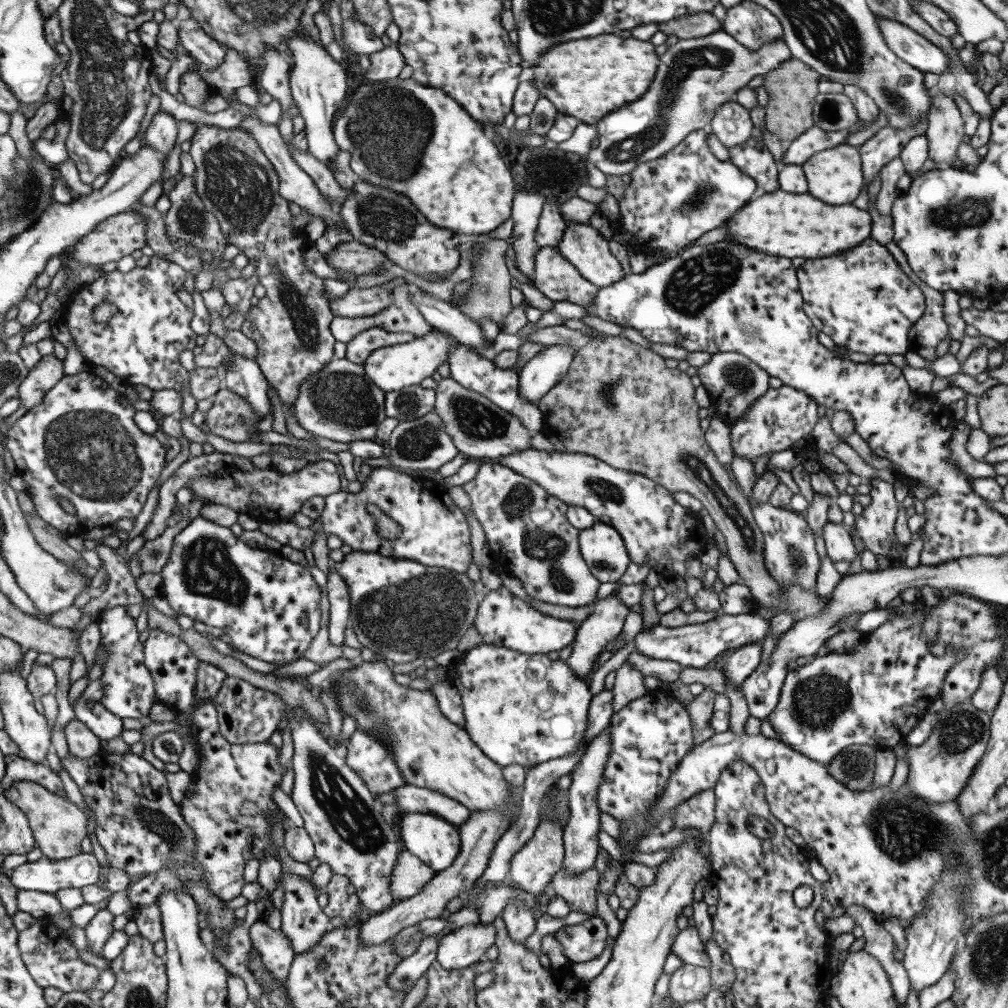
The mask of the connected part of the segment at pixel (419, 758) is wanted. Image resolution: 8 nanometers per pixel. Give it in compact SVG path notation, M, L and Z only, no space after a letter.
M375 660L375 661L363 661L353 662L352 667L344 670L335 670L328 675L329 681L335 683L335 693L337 693L337 704L342 712L342 716L352 716L355 719L355 728L356 730L364 730L368 732L371 736L374 736L381 744L384 744L387 747L387 750L391 753L393 760L395 761L395 766L399 771L399 774L403 777L405 784L417 786L419 788L425 788L427 790L432 790L433 792L440 792L447 796L447 798L455 799L457 802L466 806L470 811L476 810L487 810L495 809L499 811L502 815L507 813L510 816L509 824L515 822L516 816L518 815L518 804L512 802L510 798L510 792L508 792L508 783L501 777L500 766L497 766L492 760L489 760L482 752L479 750L479 747L469 738L469 735L466 733L464 728L461 728L459 725L449 722L438 709L438 704L436 699L433 697L429 691L417 691L409 686L400 686L393 681L393 673L387 661Z

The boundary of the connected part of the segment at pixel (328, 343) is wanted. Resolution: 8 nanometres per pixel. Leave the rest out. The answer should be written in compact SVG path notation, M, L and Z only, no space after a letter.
M199 125L190 141L188 154L194 162L191 176L194 191L205 210L217 221L226 244L233 244L238 252L245 254L248 262L255 264L254 275L265 289L265 295L246 312L238 330L257 347L255 362L269 386L277 390L278 396L294 416L292 402L300 382L308 374L321 370L331 360L333 344L336 342L328 327L334 316L324 297L324 280L305 267L303 252L307 238L302 231L289 225L289 204L278 192L278 176L253 137L239 128L223 130L217 126Z

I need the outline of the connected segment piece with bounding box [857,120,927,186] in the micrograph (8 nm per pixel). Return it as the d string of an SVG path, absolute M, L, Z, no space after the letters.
M921 120L917 128L881 128L872 138L857 147L861 161L864 184L869 186L871 179L879 174L880 168L893 157L898 157L905 144L915 136L924 135L927 121Z

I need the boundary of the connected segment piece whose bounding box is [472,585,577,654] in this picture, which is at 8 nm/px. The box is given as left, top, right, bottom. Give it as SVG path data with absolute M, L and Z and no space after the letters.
M505 586L489 591L478 603L473 628L479 632L485 644L503 646L523 654L543 654L561 650L574 641L576 624L545 616L531 608L525 601L509 593Z

